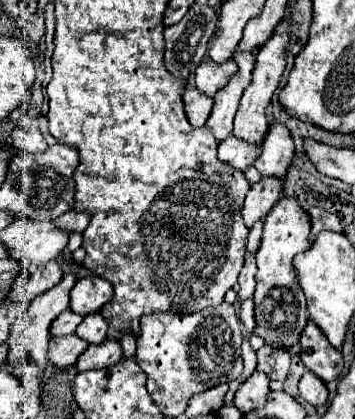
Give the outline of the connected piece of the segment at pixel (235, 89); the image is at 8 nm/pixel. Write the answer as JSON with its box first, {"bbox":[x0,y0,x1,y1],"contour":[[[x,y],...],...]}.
{"bbox":[205,51,257,143],"contour":[[[257,51],[237,53],[233,59],[239,65],[239,73],[231,79],[231,85],[227,85],[227,89],[223,89],[215,95],[215,105],[213,105],[213,111],[211,111],[205,127],[215,135],[217,143],[221,143],[223,139],[227,139],[231,135],[235,109],[239,107],[239,97],[243,95],[243,89],[251,81],[255,55],[257,55]]]}

